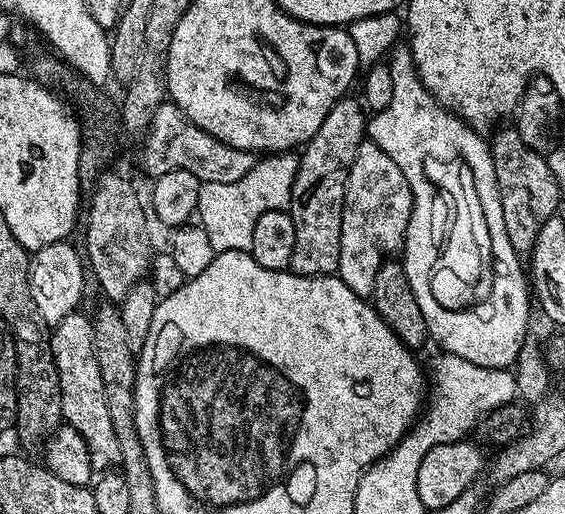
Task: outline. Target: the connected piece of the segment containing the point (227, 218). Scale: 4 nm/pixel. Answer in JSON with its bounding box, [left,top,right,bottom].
[195,150,299,252]

